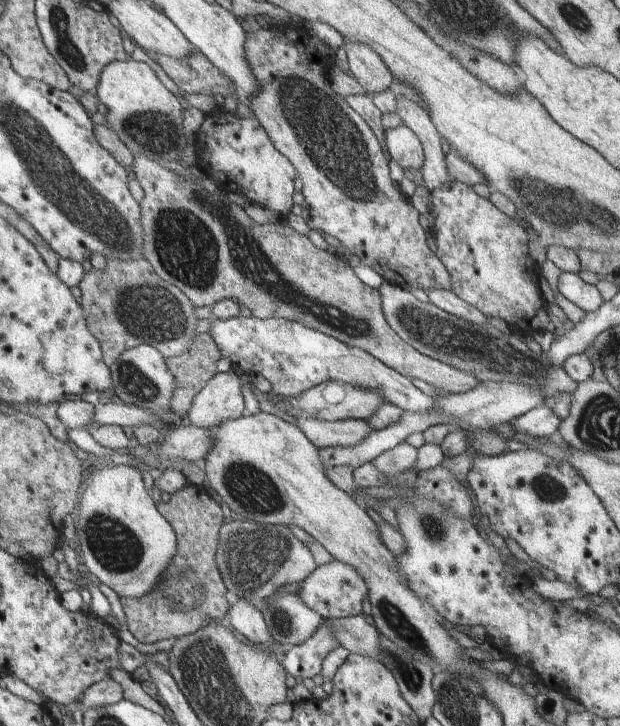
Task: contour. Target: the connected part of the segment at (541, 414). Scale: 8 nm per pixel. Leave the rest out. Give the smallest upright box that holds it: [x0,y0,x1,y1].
[510,404,561,438]

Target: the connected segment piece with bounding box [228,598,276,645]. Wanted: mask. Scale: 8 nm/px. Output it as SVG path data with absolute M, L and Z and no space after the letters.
M244 598L235 599L230 614L230 626L257 644L276 643L270 634L264 616L254 605Z

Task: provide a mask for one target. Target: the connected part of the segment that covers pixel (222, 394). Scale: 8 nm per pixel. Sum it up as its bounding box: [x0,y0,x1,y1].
[187,371,246,427]

